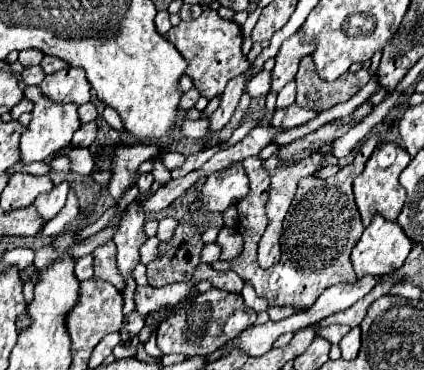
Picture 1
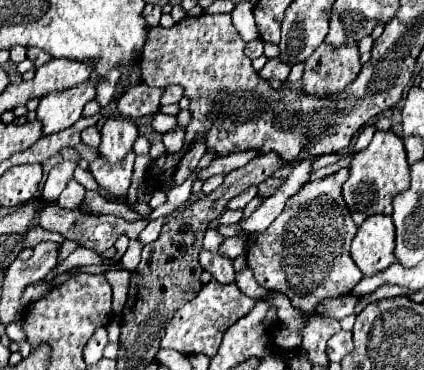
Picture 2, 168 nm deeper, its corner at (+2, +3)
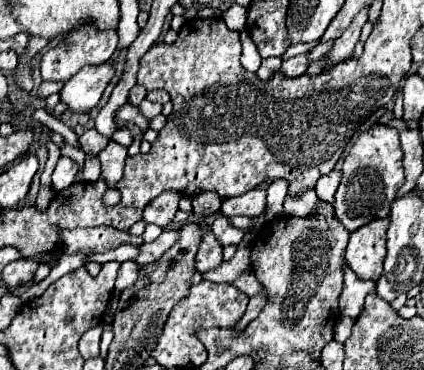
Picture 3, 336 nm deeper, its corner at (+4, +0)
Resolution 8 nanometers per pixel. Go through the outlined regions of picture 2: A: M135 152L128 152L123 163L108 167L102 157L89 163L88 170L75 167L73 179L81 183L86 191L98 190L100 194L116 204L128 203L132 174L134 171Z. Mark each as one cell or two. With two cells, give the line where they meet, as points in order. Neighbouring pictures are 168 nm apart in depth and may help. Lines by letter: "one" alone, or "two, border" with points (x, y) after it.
A: two, border (89, 170), (93, 180), (101, 188), (104, 195)

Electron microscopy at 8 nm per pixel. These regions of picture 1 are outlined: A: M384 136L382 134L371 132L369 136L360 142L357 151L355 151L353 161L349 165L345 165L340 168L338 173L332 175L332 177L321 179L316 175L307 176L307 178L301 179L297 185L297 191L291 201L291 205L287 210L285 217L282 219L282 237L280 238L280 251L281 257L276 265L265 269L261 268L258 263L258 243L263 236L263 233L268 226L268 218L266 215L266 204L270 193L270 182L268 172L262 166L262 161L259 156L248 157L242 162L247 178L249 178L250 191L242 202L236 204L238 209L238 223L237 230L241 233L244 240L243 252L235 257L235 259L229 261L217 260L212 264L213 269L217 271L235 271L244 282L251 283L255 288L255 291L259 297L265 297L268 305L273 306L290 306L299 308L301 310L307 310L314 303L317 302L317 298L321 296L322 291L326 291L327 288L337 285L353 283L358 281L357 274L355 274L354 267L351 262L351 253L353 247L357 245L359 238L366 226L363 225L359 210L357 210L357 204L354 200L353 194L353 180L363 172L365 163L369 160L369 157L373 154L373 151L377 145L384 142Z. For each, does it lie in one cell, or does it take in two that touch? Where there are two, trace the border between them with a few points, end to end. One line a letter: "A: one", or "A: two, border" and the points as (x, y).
A: one

